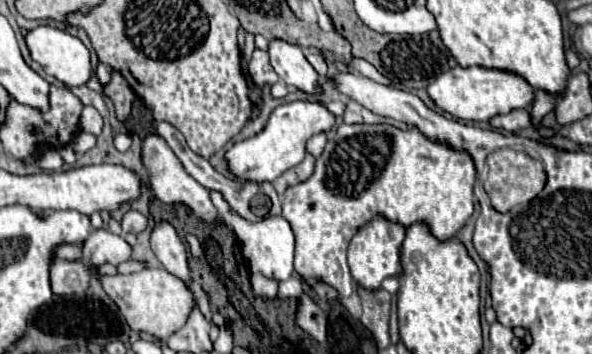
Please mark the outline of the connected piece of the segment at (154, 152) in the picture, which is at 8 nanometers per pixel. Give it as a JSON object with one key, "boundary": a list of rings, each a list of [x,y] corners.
{"boundary":[[[146,135],[142,139],[140,157],[142,157],[142,165],[148,173],[152,191],[160,201],[164,201],[164,203],[184,203],[204,221],[218,219],[218,211],[212,205],[206,187],[202,187],[200,183],[194,183],[194,179],[190,179],[190,175],[186,175],[186,169],[182,167],[180,159],[174,155],[174,151],[168,147],[168,143],[160,135]]]}

